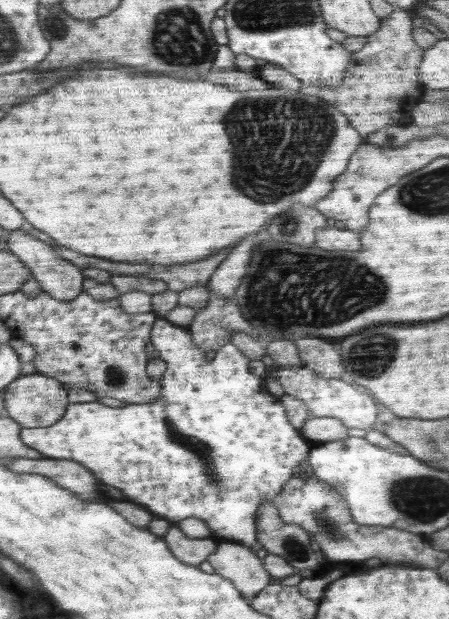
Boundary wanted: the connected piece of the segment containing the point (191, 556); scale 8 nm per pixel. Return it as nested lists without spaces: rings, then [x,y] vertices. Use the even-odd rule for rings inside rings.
[[[172,526],[163,539],[178,560],[196,567],[206,562],[206,558],[218,548],[218,539],[215,537],[190,538],[176,526]]]

